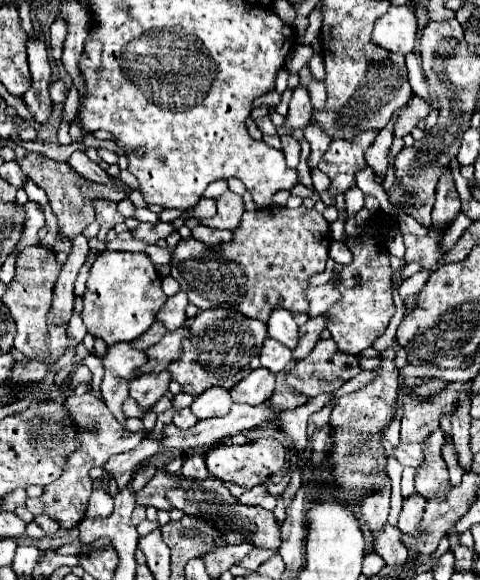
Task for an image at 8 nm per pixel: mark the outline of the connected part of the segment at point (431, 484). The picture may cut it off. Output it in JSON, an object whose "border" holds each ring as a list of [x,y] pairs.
{"border":[[[440,429],[430,431],[430,435],[424,441],[424,465],[416,469],[416,491],[428,499],[434,499],[438,495],[444,495],[450,489],[448,481],[448,469],[440,455],[440,449],[444,445],[444,435]]]}

